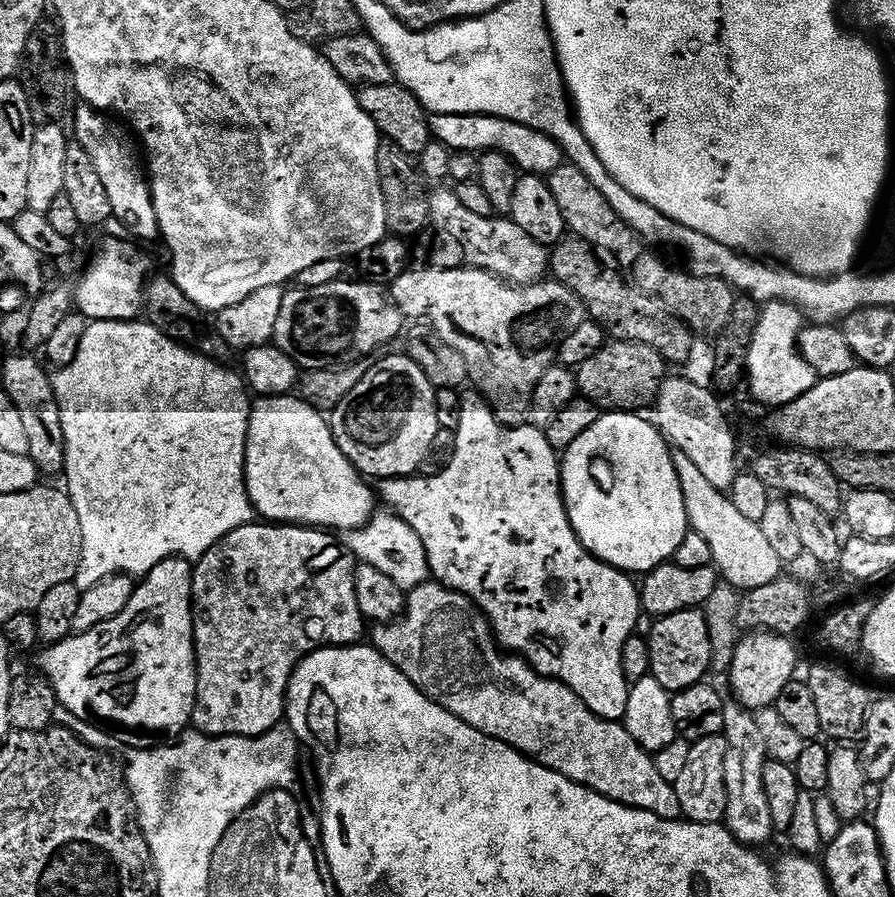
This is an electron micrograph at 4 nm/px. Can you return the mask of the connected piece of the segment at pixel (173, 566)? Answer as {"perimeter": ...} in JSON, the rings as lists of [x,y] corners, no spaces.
{"perimeter":[[[183,558],[164,560],[136,584],[136,593],[130,598],[126,610],[118,614],[118,618],[110,618],[110,622],[102,622],[90,630],[77,632],[43,649],[39,671],[54,686],[59,707],[103,728],[105,733],[109,737],[113,736],[118,743],[129,744],[130,747],[136,748],[132,750],[152,750],[155,749],[152,748],[155,744],[183,734],[184,727],[187,729],[191,725],[196,705],[196,650],[192,638],[192,570],[193,565]]]}

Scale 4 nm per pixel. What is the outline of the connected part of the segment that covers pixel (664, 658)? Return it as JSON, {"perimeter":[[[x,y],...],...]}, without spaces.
{"perimeter":[[[683,608],[669,616],[661,616],[655,621],[653,632],[646,638],[650,646],[651,675],[670,694],[686,690],[701,683],[704,675],[709,675],[712,667],[710,658],[710,630],[706,630],[706,618],[703,611]]]}

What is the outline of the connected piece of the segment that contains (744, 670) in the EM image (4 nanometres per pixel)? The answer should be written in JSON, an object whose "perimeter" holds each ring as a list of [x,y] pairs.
{"perimeter":[[[752,630],[741,635],[740,645],[734,654],[732,668],[727,679],[732,679],[732,688],[748,710],[770,708],[775,705],[778,694],[793,683],[796,672],[796,648],[787,636],[780,636],[771,630]]]}

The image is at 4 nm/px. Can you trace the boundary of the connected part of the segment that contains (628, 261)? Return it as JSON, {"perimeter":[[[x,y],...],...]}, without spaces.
{"perimeter":[[[566,162],[558,166],[558,170],[554,170],[554,174],[550,174],[546,179],[550,194],[554,194],[554,202],[558,202],[558,210],[562,210],[564,227],[575,239],[585,240],[597,258],[608,268],[632,270],[639,265],[642,255],[640,237],[614,214],[606,198],[602,198],[598,186],[594,186],[594,182],[590,182],[590,178],[586,178],[586,174],[582,174],[576,164]]]}

